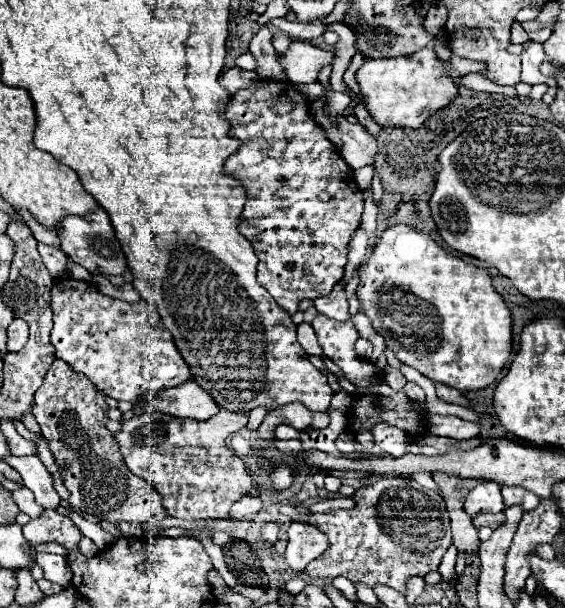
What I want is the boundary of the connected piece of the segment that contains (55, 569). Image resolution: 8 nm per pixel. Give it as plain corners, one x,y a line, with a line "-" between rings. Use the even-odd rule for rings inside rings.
35,553
35,563
45,571
45,579
49,579
61,587
71,585
71,569
69,569
65,557
51,555
51,553

